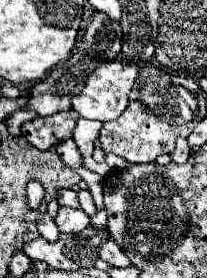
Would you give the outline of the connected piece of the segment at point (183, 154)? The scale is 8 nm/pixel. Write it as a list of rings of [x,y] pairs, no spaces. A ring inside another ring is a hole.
[[[179,137],[177,139],[177,147],[175,147],[175,151],[171,153],[171,159],[175,161],[175,163],[185,163],[187,159],[189,159],[189,143],[187,143],[187,139],[183,139],[183,137]]]

